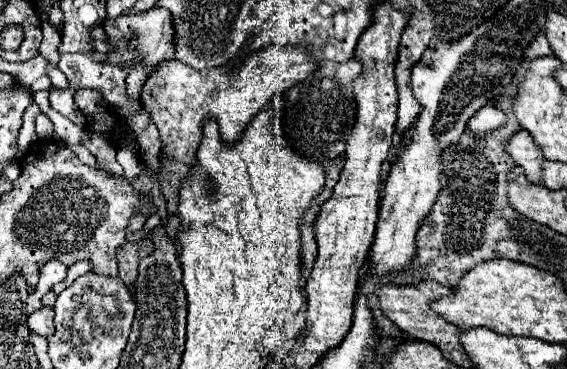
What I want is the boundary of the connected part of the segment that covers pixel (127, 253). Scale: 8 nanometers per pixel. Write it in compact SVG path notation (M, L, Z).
M139 241L139 243L133 243L131 247L117 247L117 263L119 263L117 277L121 277L121 281L129 289L133 289L133 285L135 285L135 279L137 279L137 273L139 273L137 265L151 251L153 251L153 243L151 241Z

